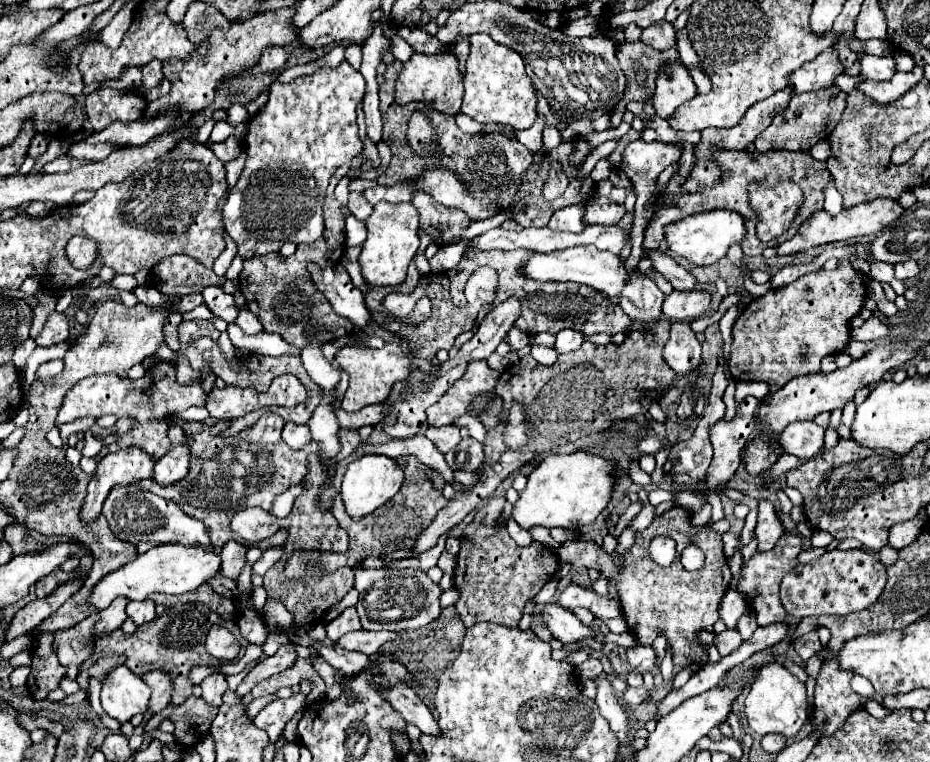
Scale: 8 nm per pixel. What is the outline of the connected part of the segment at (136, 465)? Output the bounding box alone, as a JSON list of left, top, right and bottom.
[81,445,155,523]

